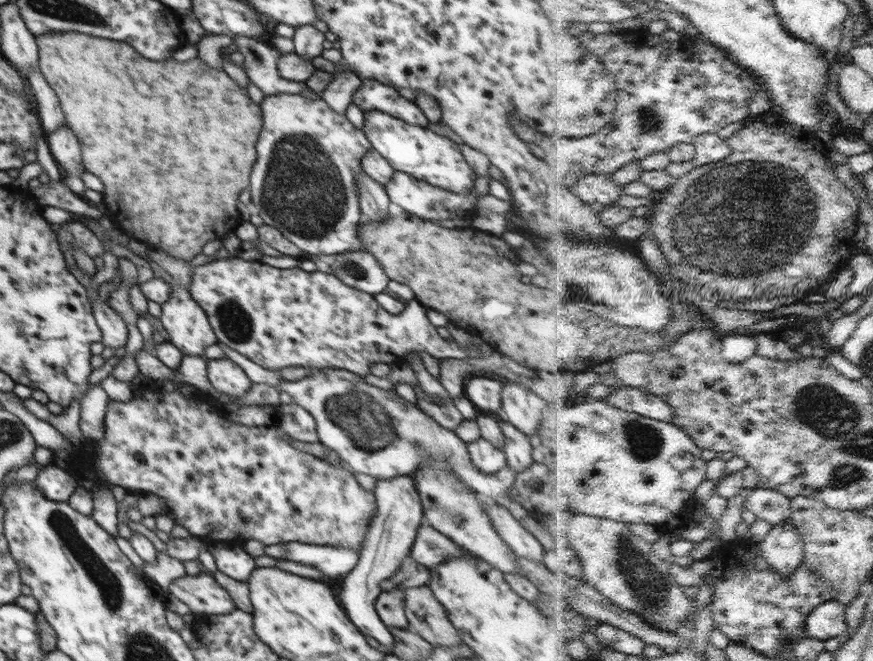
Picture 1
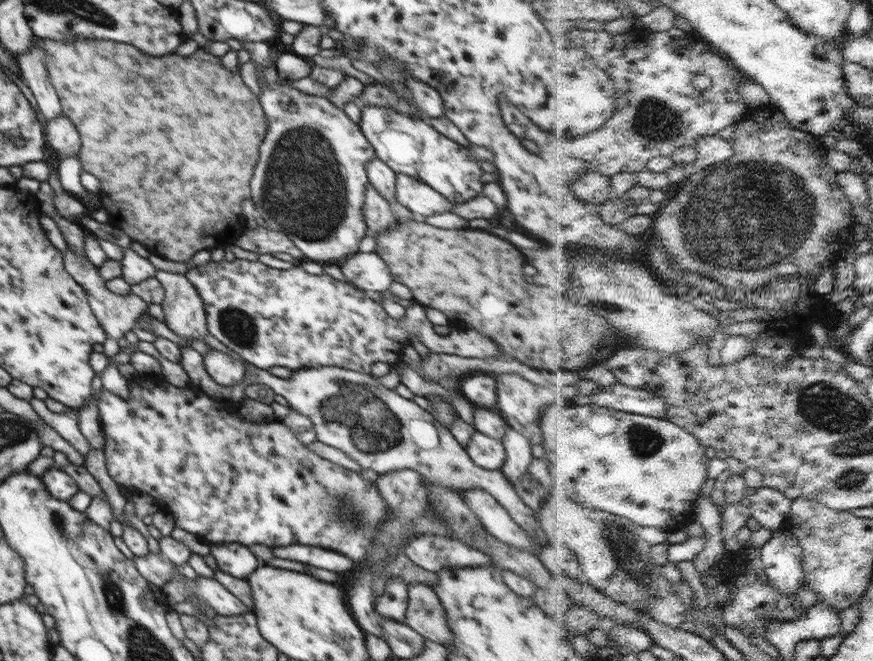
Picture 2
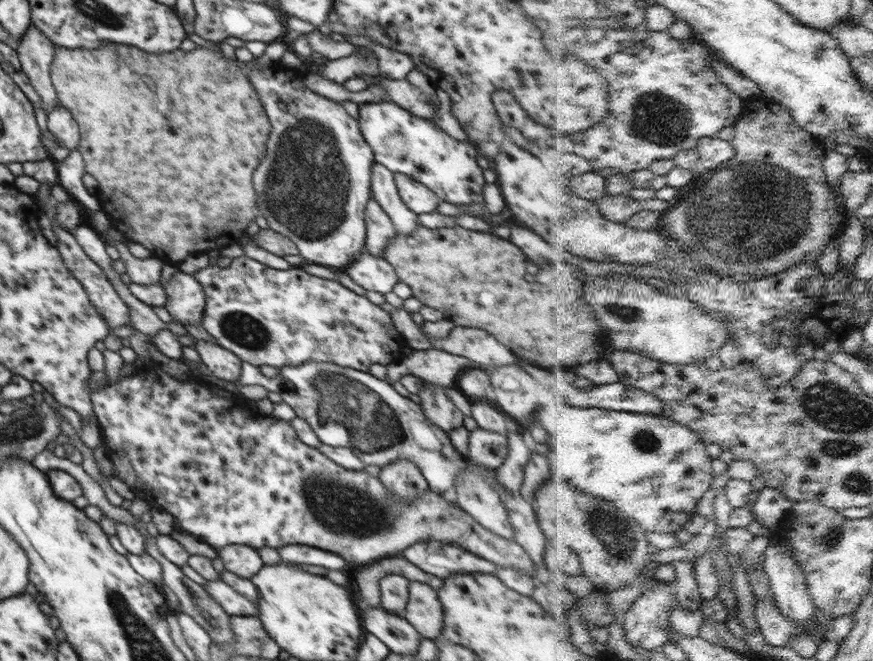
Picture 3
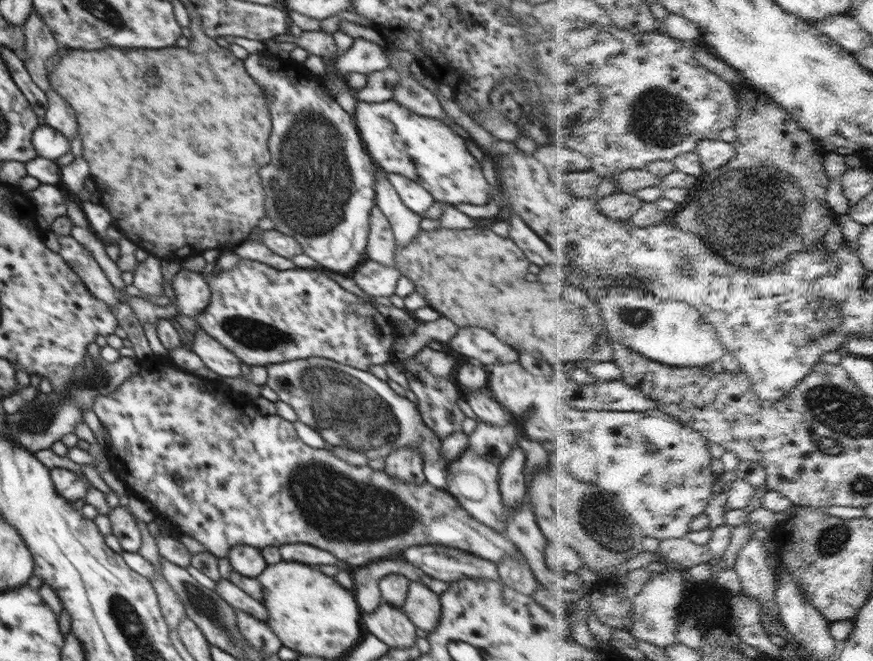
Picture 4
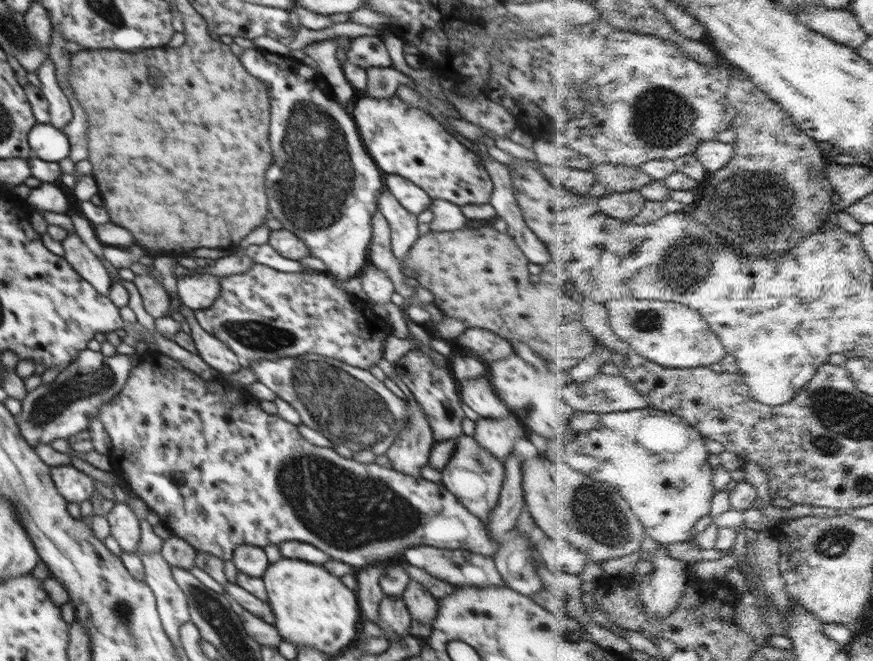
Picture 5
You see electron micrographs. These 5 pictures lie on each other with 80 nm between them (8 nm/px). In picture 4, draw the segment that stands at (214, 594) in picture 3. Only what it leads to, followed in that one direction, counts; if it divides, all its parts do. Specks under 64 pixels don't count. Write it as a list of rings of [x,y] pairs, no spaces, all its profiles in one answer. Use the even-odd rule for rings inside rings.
[[[222,579],[215,585],[215,591],[237,612],[241,610],[261,621],[267,620],[267,610],[262,601],[252,598],[228,580]]]

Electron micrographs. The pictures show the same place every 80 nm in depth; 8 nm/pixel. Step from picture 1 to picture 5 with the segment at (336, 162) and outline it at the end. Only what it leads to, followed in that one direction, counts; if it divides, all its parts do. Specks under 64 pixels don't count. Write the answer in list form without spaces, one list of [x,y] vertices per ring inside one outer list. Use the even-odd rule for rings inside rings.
[[[258,48],[244,49],[244,52],[239,57],[242,66],[250,72],[252,77],[261,80],[267,85],[267,93],[269,94],[270,104],[270,128],[269,128],[269,140],[270,146],[272,146],[272,156],[274,156],[274,164],[270,166],[270,170],[266,172],[266,182],[268,182],[268,210],[271,215],[282,224],[282,229],[292,231],[296,236],[299,236],[306,246],[311,250],[311,254],[320,258],[326,265],[326,273],[334,278],[335,283],[342,290],[346,290],[345,282],[354,276],[357,276],[364,265],[369,262],[369,242],[372,240],[372,217],[373,214],[378,211],[377,202],[381,190],[383,189],[383,177],[384,173],[376,166],[374,159],[370,156],[370,153],[364,147],[362,143],[362,137],[360,136],[356,121],[354,117],[350,115],[344,105],[338,103],[335,100],[335,94],[329,83],[325,81],[325,76],[320,74],[318,68],[308,67],[304,65],[302,61],[289,55],[272,54],[266,50]]]

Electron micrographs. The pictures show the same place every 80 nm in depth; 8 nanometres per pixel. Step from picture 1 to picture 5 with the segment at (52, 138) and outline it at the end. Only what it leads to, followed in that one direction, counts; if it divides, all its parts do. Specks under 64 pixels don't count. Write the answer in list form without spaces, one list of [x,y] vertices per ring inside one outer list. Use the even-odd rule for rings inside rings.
[[[46,59],[36,71],[37,77],[42,81],[41,93],[44,93],[49,103],[50,125],[62,131],[72,120],[73,108],[59,86],[53,60]]]

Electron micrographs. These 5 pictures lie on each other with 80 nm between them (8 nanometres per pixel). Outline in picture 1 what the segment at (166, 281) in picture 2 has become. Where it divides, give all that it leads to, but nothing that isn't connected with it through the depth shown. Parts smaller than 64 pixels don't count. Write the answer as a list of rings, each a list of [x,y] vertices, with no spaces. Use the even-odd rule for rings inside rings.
[[[156,263],[151,264],[151,269],[155,273],[155,276],[162,279],[164,282],[171,284],[172,295],[170,299],[164,302],[162,306],[162,314],[160,314],[159,323],[162,322],[162,326],[166,329],[169,342],[179,348],[183,355],[188,356],[204,356],[204,350],[206,346],[216,345],[217,339],[212,330],[207,315],[204,310],[198,306],[196,300],[192,299],[189,288],[180,287],[172,281],[172,277],[161,266]]]

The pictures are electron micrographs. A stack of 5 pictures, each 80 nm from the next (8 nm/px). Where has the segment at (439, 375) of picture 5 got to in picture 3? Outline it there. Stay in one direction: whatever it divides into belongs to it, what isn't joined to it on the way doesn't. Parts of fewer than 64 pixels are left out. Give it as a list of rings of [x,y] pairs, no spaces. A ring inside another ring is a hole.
[[[430,383],[422,387],[418,395],[421,398],[420,408],[426,418],[449,434],[452,430],[463,426],[465,415],[450,401],[442,387],[444,386]]]

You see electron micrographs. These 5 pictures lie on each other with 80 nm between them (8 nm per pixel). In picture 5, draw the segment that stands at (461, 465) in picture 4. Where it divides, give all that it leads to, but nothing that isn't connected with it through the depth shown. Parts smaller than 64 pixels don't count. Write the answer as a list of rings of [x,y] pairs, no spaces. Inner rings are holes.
[[[462,435],[458,438],[456,451],[450,462],[440,471],[442,475],[441,484],[474,516],[486,523],[499,501],[505,473],[504,462],[480,447],[473,437]]]

